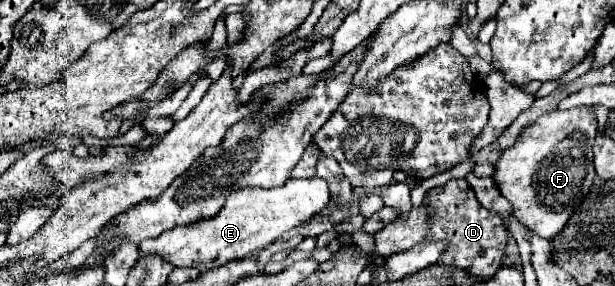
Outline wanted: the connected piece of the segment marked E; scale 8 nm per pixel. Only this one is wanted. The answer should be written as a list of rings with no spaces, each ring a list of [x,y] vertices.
[[[289,178],[285,186],[275,190],[245,188],[231,192],[217,216],[173,228],[157,236],[157,240],[145,240],[141,254],[161,254],[173,266],[189,266],[197,270],[209,270],[223,266],[233,258],[243,258],[251,252],[259,252],[265,246],[279,240],[291,228],[309,222],[321,214],[329,204],[329,182],[323,178]]]

